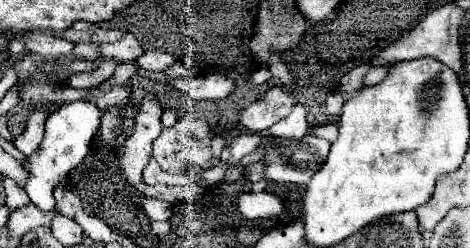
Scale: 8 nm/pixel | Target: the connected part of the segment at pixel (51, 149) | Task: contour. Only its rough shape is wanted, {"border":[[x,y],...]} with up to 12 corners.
{"border":[[87,101],[47,117],[23,163],[23,189],[53,211],[53,191],[85,159],[101,111]]}

